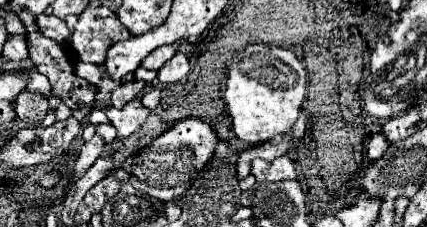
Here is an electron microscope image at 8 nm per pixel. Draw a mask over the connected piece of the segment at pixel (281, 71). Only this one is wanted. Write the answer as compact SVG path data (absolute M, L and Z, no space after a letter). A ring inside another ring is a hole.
M249 45L233 55L227 67L225 109L233 121L233 133L247 145L263 143L277 133L285 133L297 121L307 95L307 71L301 61L283 47Z

